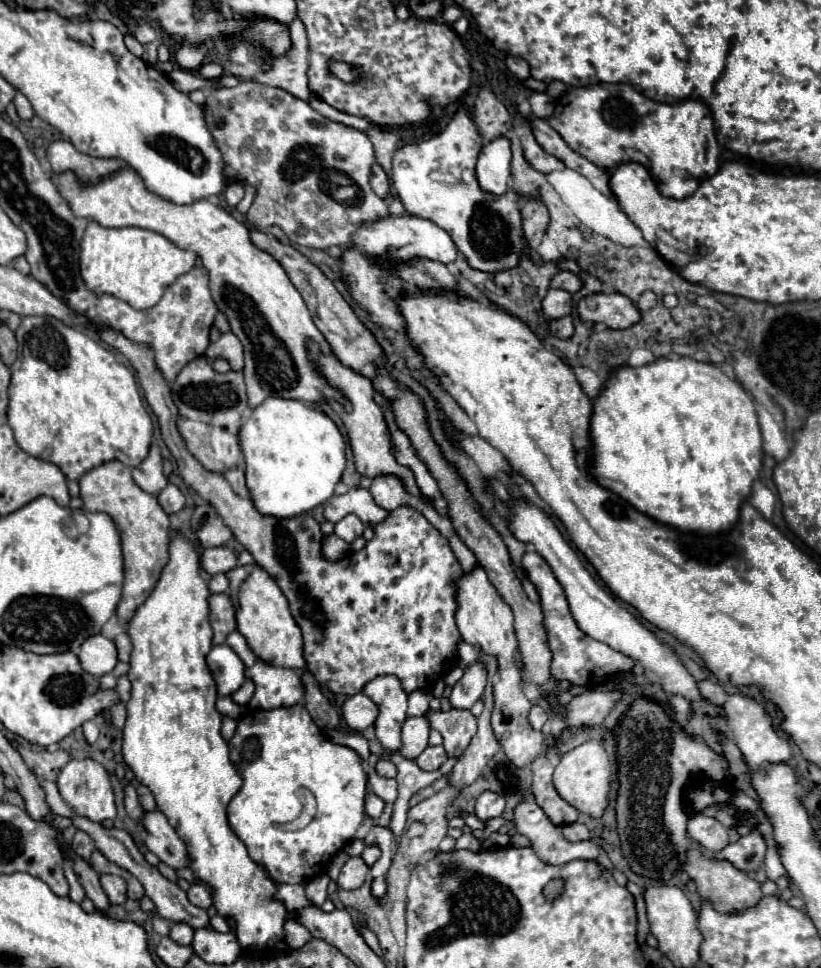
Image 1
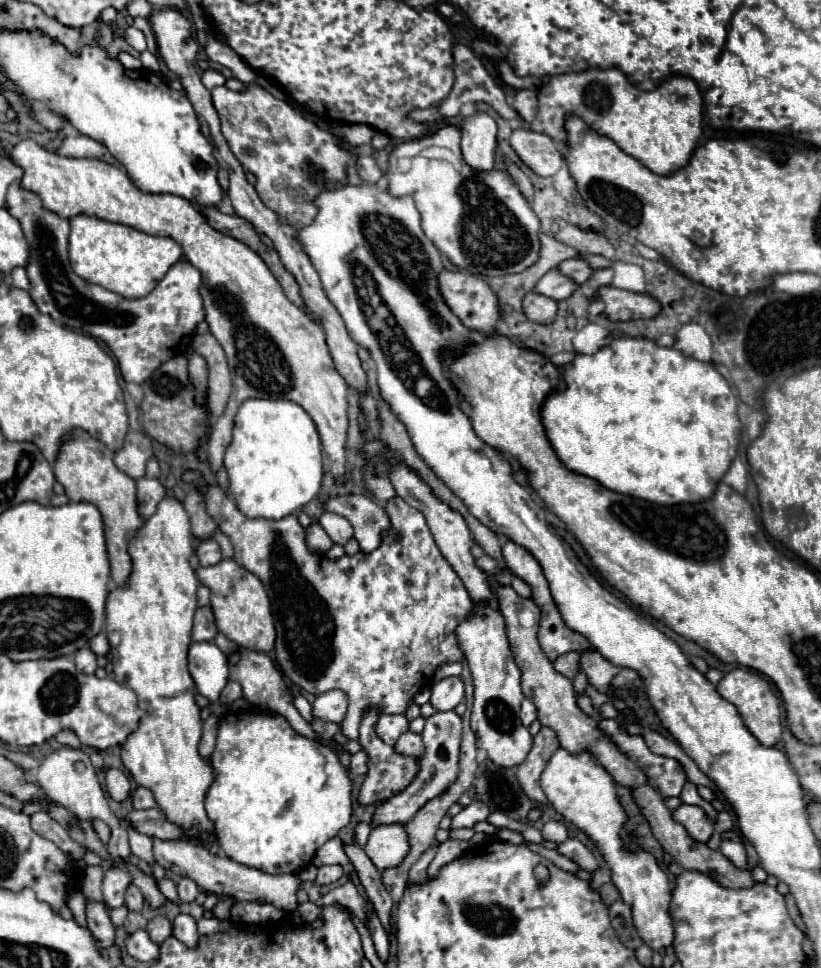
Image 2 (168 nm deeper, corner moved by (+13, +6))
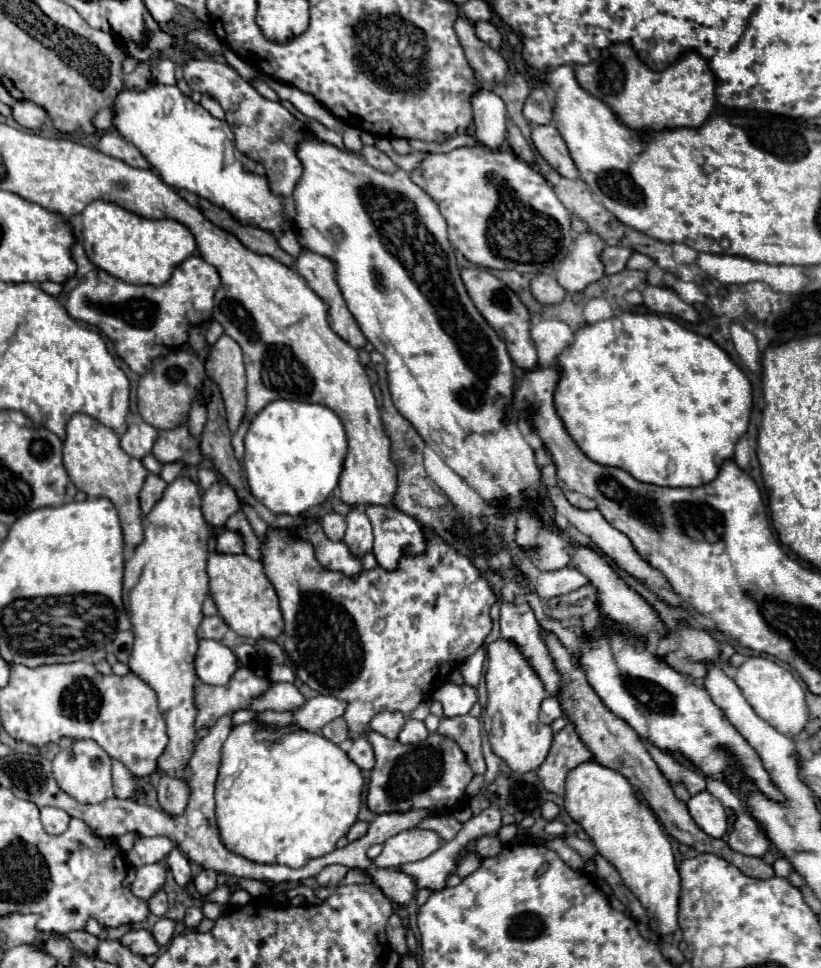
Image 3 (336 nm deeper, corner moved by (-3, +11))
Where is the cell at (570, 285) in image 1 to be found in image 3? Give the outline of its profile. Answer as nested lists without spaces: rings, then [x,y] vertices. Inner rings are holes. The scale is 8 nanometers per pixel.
[[[618,246],[604,248],[604,252],[600,254],[600,260],[604,264],[604,272],[606,274],[616,274],[616,272],[624,270],[624,264],[626,264],[630,254],[632,254],[630,248],[618,248]]]

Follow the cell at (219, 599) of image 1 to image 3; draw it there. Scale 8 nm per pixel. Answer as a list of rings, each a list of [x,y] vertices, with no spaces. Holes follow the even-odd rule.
[[[208,616],[202,620],[198,628],[198,638],[210,638],[210,640],[222,640],[222,636],[228,632],[228,624],[222,616]]]

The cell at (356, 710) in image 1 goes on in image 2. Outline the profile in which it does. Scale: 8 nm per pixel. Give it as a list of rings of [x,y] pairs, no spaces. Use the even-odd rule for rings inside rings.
[[[328,691],[314,699],[312,717],[322,719],[322,721],[340,723],[346,715],[346,707],[348,707],[348,699],[342,691]]]

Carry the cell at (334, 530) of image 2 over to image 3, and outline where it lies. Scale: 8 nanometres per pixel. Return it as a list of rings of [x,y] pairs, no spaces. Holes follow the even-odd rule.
[[[352,508],[346,516],[346,536],[344,544],[350,548],[350,552],[358,558],[362,558],[366,552],[372,550],[372,524],[362,508]]]

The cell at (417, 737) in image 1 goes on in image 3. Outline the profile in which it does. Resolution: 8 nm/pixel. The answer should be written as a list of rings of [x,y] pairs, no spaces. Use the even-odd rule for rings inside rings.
[[[380,712],[378,716],[372,718],[370,728],[384,734],[386,738],[396,740],[404,724],[406,724],[406,716],[402,712]]]

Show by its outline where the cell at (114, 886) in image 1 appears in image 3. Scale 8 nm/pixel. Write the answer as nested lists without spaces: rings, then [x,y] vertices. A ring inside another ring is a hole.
[[[162,864],[140,866],[140,868],[136,868],[136,878],[134,878],[130,890],[136,898],[148,900],[152,896],[152,892],[156,892],[164,886],[164,878],[166,878],[166,868]]]

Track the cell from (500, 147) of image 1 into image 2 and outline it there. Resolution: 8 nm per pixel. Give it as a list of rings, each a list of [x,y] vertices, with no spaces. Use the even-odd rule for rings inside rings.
[[[476,111],[464,119],[460,131],[466,163],[476,171],[490,171],[496,151],[496,121],[488,113]]]

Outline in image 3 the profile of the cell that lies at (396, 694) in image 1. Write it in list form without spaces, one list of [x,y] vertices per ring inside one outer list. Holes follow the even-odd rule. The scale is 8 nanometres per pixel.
[[[368,732],[366,736],[374,748],[376,754],[376,766],[372,768],[370,784],[368,784],[368,808],[374,814],[384,814],[384,812],[406,812],[410,808],[428,808],[430,812],[450,812],[458,806],[464,788],[470,784],[474,772],[464,760],[464,754],[460,752],[458,744],[436,734],[436,738],[428,738],[428,746],[394,746],[394,740],[388,740],[386,736],[378,732]]]

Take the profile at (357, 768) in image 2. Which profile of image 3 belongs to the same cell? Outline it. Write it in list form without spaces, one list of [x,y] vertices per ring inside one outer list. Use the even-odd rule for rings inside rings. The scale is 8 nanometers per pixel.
[[[360,736],[352,744],[352,748],[348,750],[348,756],[350,756],[352,762],[358,764],[360,770],[372,770],[374,768],[374,750],[372,750],[372,746],[370,746],[366,736]]]

